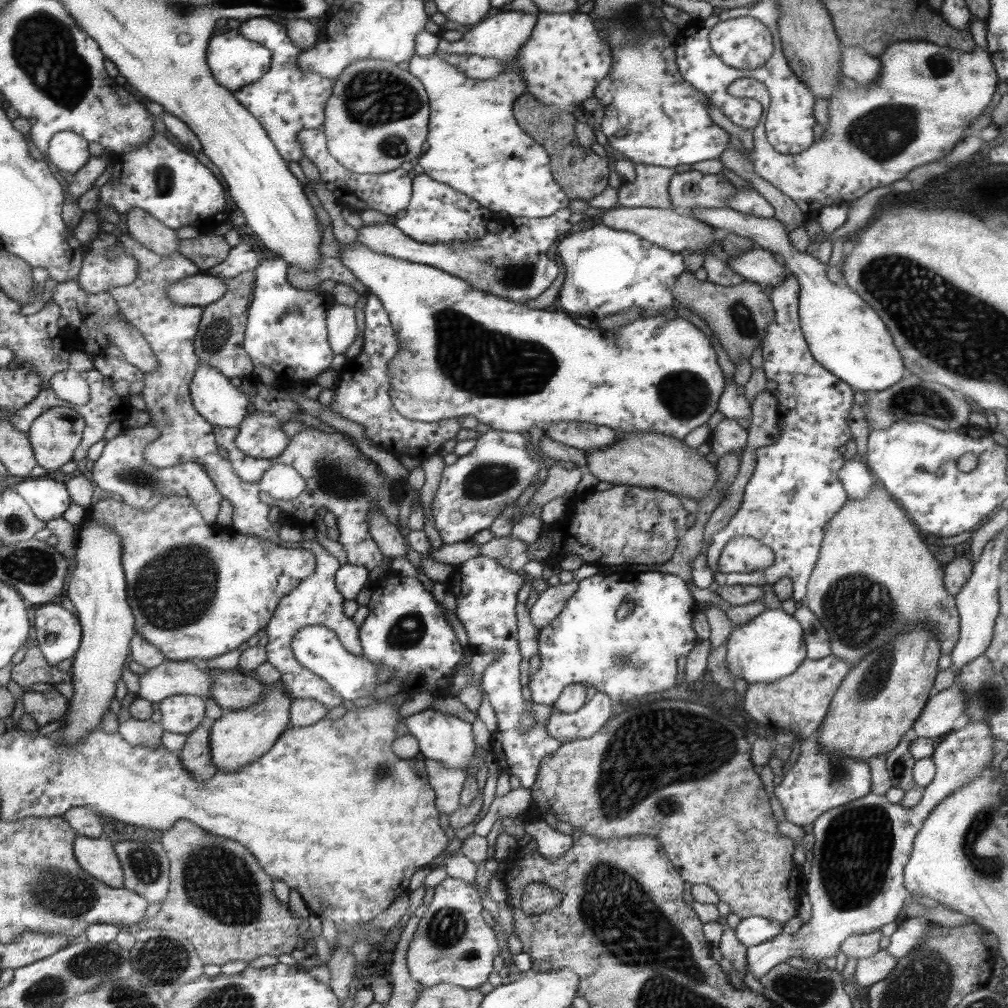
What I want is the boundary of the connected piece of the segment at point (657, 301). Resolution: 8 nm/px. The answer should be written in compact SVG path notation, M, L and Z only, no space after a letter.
M598 222L588 230L562 238L556 254L564 266L562 275L566 278L556 304L566 312L588 314L598 320L634 306L642 308L641 316L665 312L664 308L674 304L673 286L686 270L680 253L654 246L632 232L612 230Z

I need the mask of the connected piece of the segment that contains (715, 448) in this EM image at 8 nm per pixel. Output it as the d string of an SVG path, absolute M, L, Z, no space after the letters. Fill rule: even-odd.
M726 418L712 429L709 443L711 450L721 456L742 451L747 446L747 429L744 429L736 419Z

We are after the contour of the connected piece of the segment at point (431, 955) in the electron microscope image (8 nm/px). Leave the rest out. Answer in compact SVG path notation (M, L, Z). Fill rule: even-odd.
M446 877L434 887L434 896L405 957L410 973L425 988L448 983L465 989L478 989L492 974L492 962L500 950L494 929L482 918L482 898L476 884Z

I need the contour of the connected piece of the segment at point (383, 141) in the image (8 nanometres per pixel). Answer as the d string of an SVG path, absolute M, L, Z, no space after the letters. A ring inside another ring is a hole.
M365 58L344 69L333 83L332 98L328 99L322 126L327 137L327 149L349 171L358 174L382 174L416 159L428 136L430 96L419 78L400 69L396 63Z

